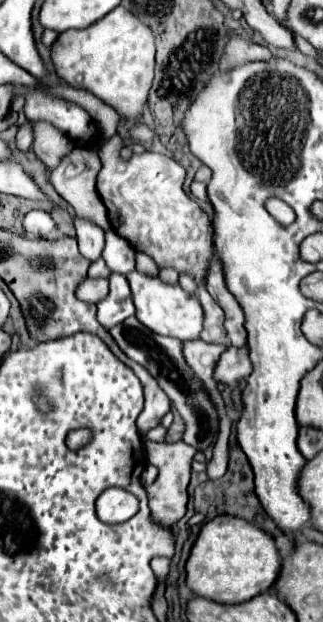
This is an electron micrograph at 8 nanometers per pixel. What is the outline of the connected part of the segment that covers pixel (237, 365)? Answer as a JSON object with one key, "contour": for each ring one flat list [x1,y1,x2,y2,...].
{"contour":[[230,346,214,368,214,380,226,386,234,386,236,382,248,378,250,372,252,372,252,364,248,358,248,348]]}

